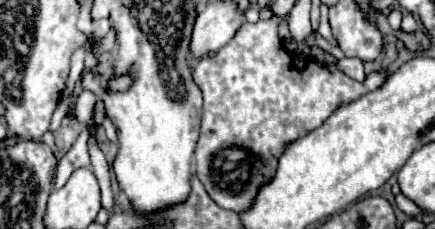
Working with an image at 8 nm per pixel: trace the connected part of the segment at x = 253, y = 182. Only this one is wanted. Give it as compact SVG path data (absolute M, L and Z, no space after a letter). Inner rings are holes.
M278 17L258 23L244 23L228 45L224 45L218 53L200 59L194 69L194 83L204 95L200 139L194 153L198 179L220 207L242 213L250 207L258 187L274 177L278 157L282 155L286 143L304 137L312 129L320 127L340 105L352 103L362 95L380 89L386 83L388 75L390 73L386 69L380 69L368 73L364 81L356 81L344 75L342 71L330 71L324 63L288 53L278 37ZM214 161L216 177L228 177L228 189L218 187L214 179Z

